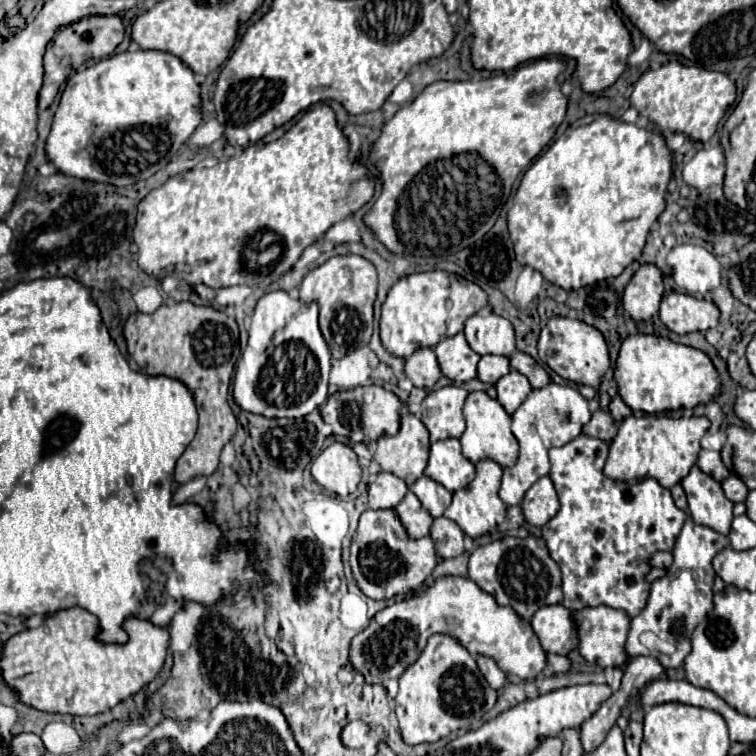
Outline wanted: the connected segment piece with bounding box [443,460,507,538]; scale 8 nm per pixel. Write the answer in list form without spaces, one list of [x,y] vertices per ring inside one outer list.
[[[481,460],[477,464],[477,476],[475,480],[453,494],[453,502],[451,506],[445,510],[445,518],[457,522],[457,526],[469,536],[469,538],[481,538],[485,536],[489,530],[493,530],[495,526],[499,526],[505,520],[505,512],[507,506],[499,500],[499,484],[501,484],[501,476],[503,476],[503,468],[493,462],[493,460]]]

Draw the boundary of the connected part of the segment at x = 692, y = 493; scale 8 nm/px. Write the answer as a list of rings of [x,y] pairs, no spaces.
[[[697,466],[681,480],[689,500],[689,512],[697,524],[709,526],[719,534],[729,534],[733,520],[733,504],[723,496],[721,482],[707,476]]]

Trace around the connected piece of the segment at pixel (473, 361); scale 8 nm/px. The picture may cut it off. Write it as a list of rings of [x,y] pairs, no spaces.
[[[463,332],[439,342],[435,354],[443,376],[453,380],[455,384],[477,378],[477,362],[481,356],[469,348]]]

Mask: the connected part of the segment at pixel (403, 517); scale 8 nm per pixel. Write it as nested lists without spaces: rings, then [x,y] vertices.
[[[407,492],[405,498],[395,506],[395,512],[401,524],[411,538],[423,538],[429,534],[429,526],[433,524],[431,514],[421,506],[419,498],[413,492]]]

